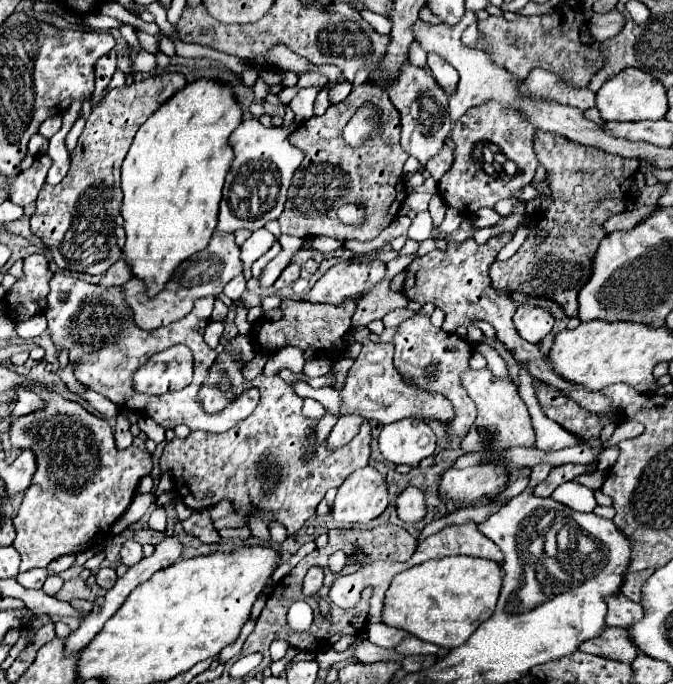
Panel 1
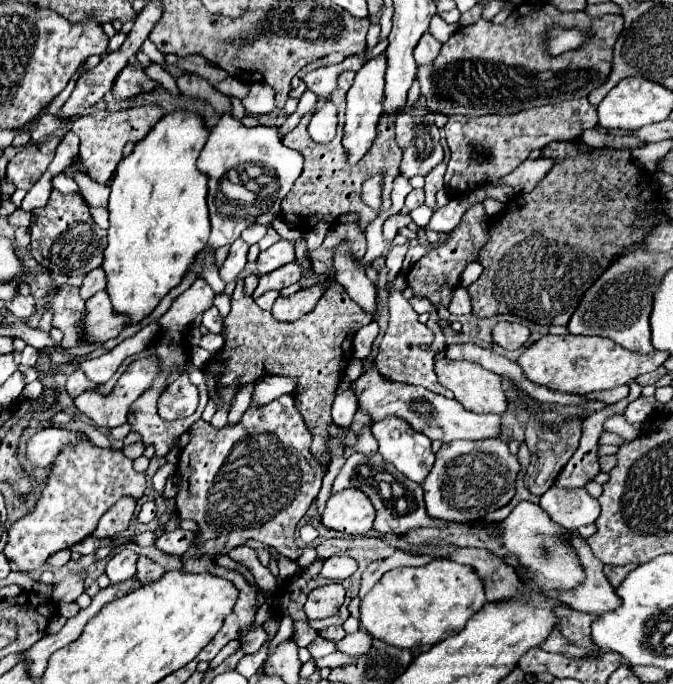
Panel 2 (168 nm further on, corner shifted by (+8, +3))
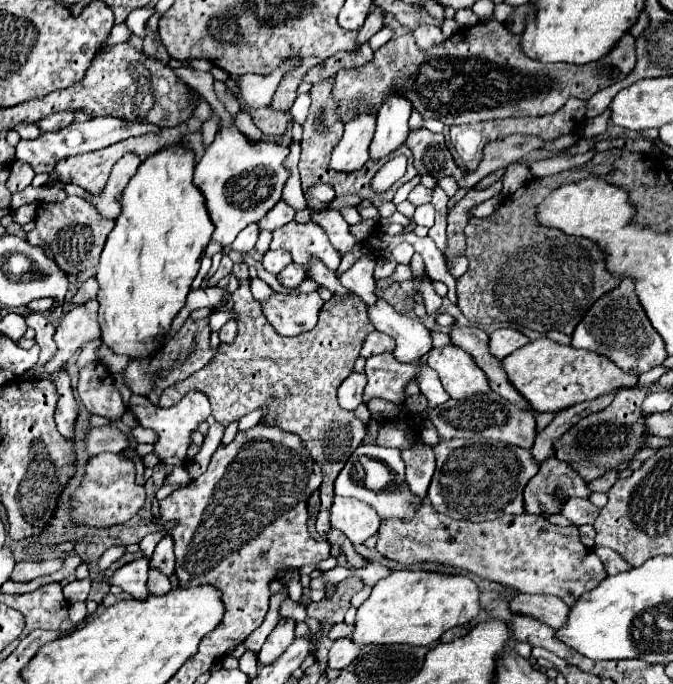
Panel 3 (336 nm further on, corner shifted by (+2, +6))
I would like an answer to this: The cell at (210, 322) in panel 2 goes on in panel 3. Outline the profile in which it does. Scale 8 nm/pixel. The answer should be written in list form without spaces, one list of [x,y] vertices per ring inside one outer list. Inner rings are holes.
[[[230,319],[230,321],[228,321],[228,323],[218,331],[220,341],[222,341],[222,343],[232,343],[234,337],[236,337],[236,331],[238,331],[238,329],[236,329],[236,323]]]

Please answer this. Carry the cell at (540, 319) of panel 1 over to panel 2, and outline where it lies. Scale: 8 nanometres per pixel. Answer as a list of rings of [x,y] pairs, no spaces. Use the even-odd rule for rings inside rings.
[[[498,322],[492,328],[492,342],[506,348],[506,350],[518,350],[526,344],[530,336],[530,330],[520,324],[510,324],[510,322]]]

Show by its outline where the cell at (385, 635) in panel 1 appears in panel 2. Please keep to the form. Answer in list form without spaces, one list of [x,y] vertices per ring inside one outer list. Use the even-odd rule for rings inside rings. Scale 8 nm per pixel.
[[[358,630],[354,634],[346,634],[340,642],[336,642],[336,650],[346,656],[360,656],[372,646],[372,636],[366,630]]]

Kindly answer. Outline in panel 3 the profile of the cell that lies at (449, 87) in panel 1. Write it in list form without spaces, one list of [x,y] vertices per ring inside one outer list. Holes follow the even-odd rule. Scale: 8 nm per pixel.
[[[420,25],[414,31],[414,39],[416,39],[416,45],[426,51],[426,49],[432,49],[434,45],[440,45],[444,41],[444,35],[442,35],[442,29],[436,25]]]

